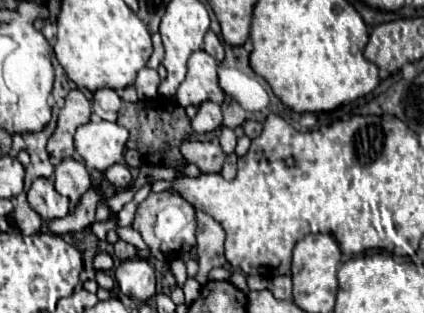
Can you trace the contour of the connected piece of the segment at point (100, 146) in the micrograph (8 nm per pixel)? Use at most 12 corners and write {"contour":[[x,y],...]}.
{"contour":[[109,121],[75,131],[75,151],[87,167],[121,163],[129,131]]}

